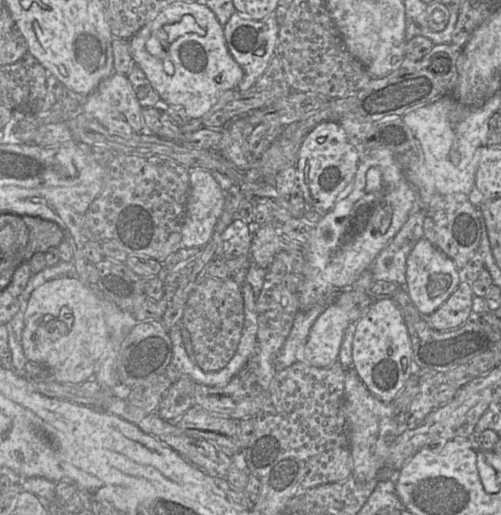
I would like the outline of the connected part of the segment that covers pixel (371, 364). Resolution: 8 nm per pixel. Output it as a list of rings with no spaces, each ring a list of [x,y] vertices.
[[[391,298],[377,299],[355,323],[352,368],[368,390],[391,403],[414,372],[411,340],[402,314]]]

